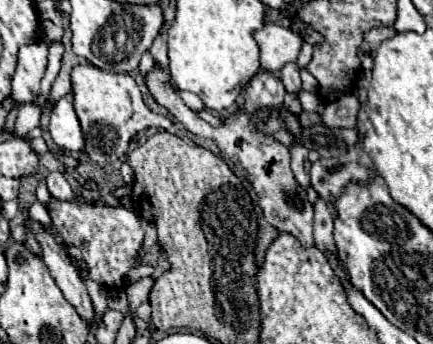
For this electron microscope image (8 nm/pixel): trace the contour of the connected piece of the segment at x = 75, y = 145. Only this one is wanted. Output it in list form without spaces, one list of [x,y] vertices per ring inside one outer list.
[[[64,96],[58,100],[50,112],[50,136],[52,140],[70,152],[84,150],[84,136],[80,130],[80,122],[72,108],[72,96]]]

